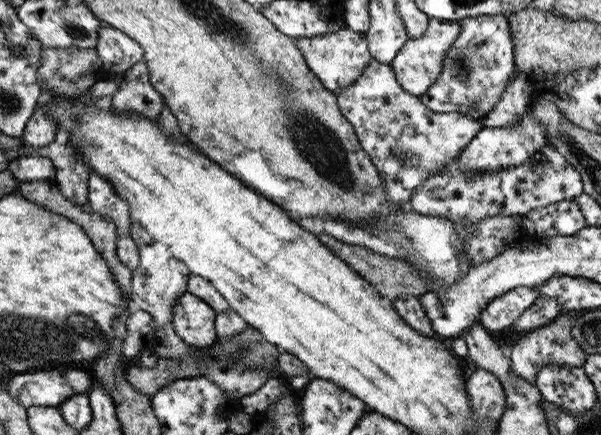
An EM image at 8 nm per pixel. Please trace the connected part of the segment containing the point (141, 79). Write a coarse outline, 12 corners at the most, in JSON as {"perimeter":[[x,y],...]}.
{"perimeter":[[145,61],[118,77],[112,108],[151,119],[165,105]]}

